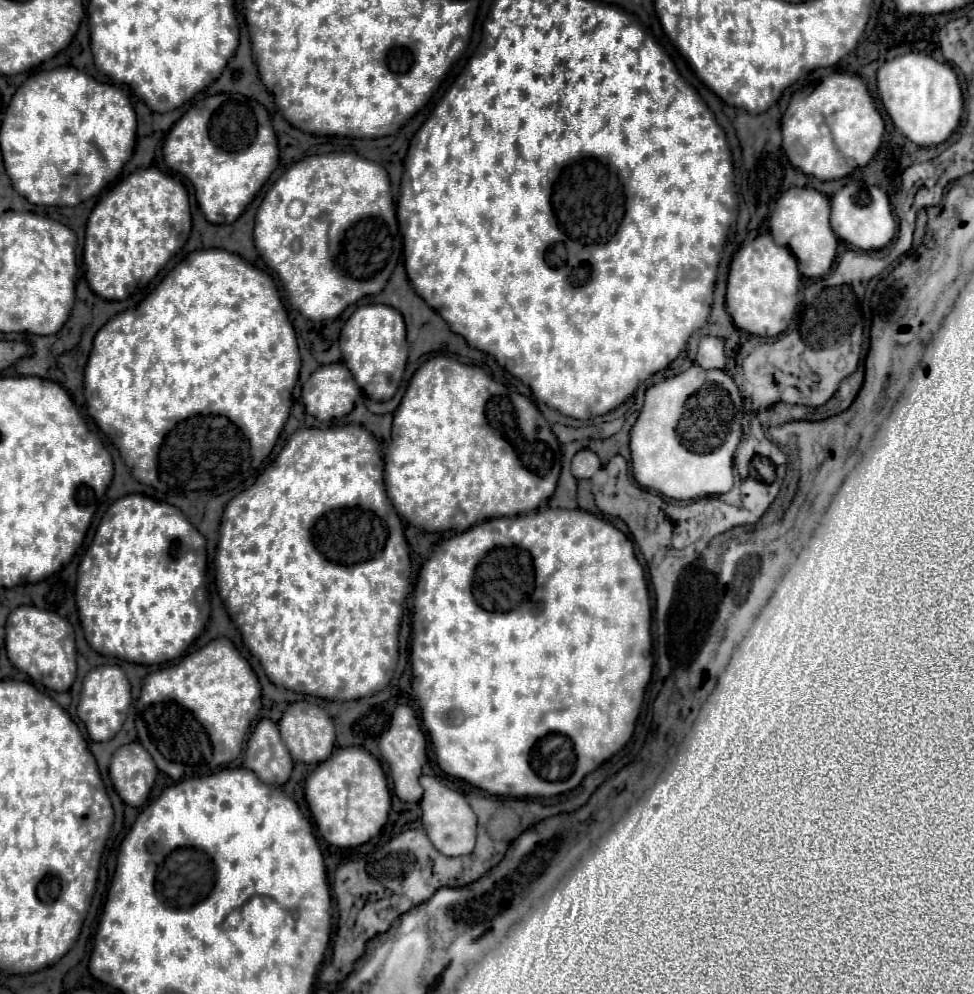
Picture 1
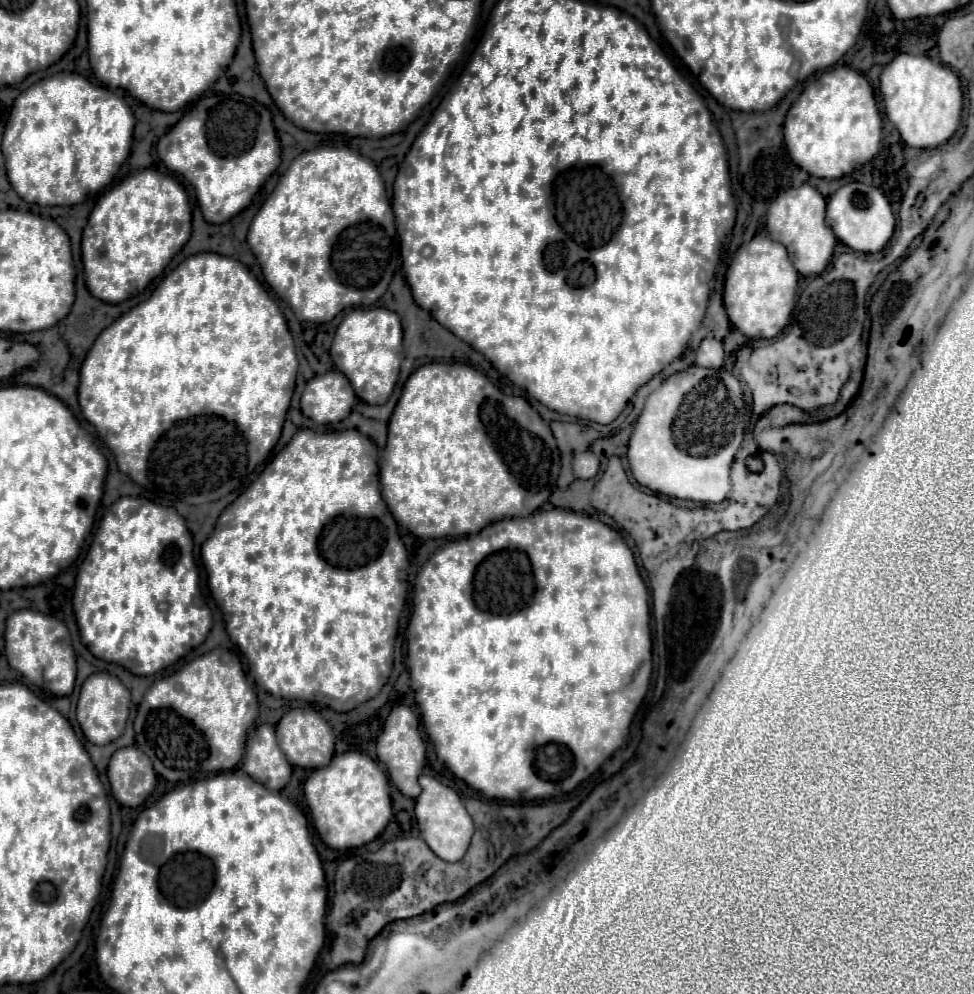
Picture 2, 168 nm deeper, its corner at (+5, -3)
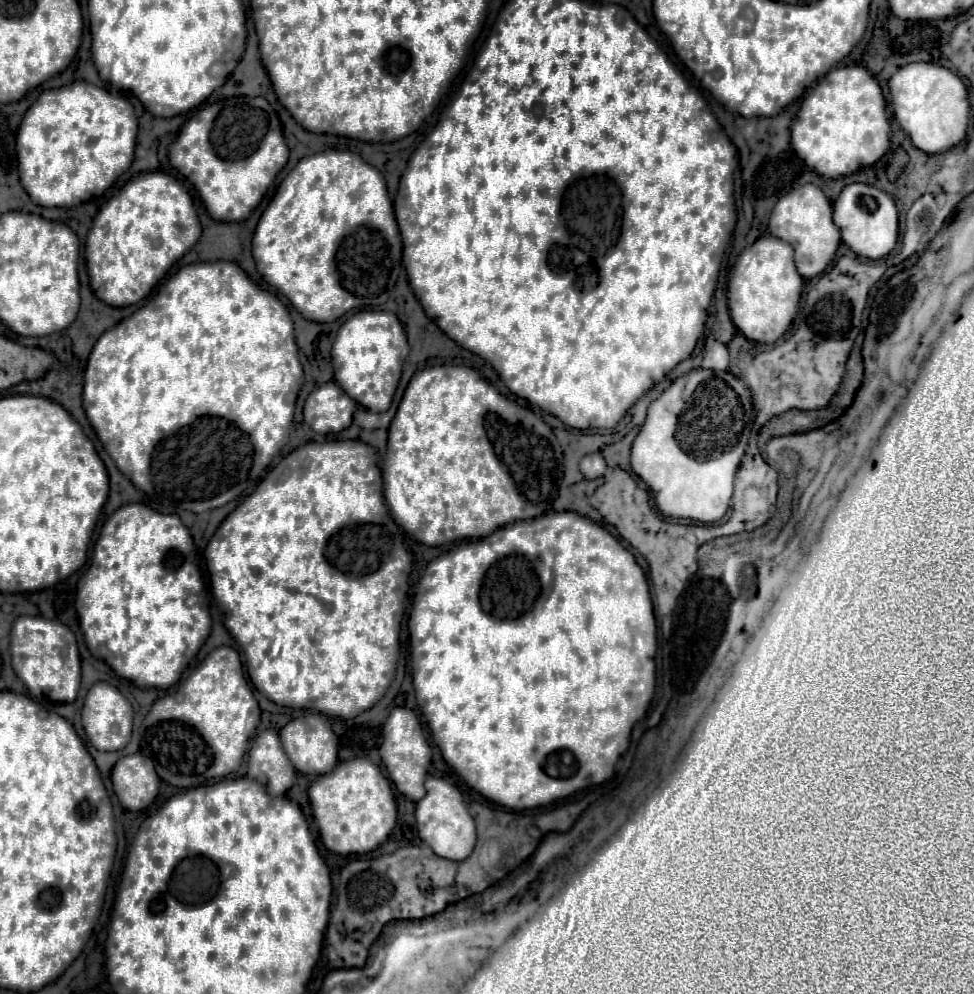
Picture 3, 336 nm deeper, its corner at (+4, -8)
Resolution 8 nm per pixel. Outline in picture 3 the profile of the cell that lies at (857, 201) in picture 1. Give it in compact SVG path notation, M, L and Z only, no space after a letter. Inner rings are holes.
M865 183L847 185L833 203L833 221L841 231L843 243L859 257L881 259L893 251L899 235L899 213L895 201L881 189Z

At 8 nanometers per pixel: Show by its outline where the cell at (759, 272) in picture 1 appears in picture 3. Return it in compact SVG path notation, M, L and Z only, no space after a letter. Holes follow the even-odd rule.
M765 235L737 257L727 285L729 313L735 327L747 339L757 343L775 343L793 323L801 293L803 277L795 269L791 245L773 235Z

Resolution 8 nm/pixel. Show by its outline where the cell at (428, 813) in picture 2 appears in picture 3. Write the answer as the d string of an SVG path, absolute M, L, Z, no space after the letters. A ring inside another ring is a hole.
M427 777L425 789L427 795L417 803L415 809L419 837L443 859L451 859L451 861L467 859L475 845L475 823L467 811L463 795L455 785L447 783L441 777Z

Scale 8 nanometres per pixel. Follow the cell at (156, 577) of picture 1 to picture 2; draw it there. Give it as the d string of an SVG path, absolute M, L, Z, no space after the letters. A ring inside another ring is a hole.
M141 497L118 498L106 510L76 576L72 606L82 644L96 658L120 664L138 676L156 674L202 644L212 627L212 615L201 600L192 548L192 534L172 507L164 507Z

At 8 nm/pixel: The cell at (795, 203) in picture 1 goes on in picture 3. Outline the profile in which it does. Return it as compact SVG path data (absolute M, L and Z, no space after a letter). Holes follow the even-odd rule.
M811 183L789 191L775 203L769 219L769 231L771 235L787 241L793 247L795 265L799 269L799 275L805 279L813 279L821 275L827 269L827 265L833 261L835 251L841 243L839 229L833 223L831 201L823 195L819 187Z

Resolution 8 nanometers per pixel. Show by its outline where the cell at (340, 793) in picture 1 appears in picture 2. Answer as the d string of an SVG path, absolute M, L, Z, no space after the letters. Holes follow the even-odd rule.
M362 752L338 754L328 766L314 770L304 782L304 796L314 828L324 844L334 850L356 848L372 842L392 816L388 778L384 770Z

